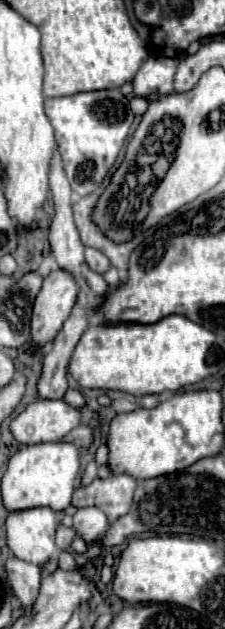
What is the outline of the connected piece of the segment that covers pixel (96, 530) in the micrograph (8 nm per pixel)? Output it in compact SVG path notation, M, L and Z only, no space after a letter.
M92 506L92 508L80 508L74 514L74 530L86 540L86 542L94 542L98 540L108 528L108 518L106 514Z

